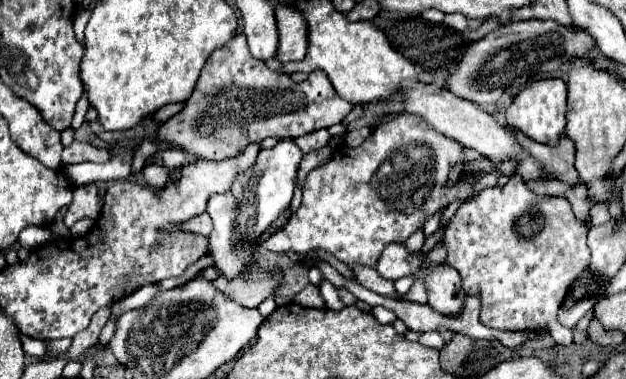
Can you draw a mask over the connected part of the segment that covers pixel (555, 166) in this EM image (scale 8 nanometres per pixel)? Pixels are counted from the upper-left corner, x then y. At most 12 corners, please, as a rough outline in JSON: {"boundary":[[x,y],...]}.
{"boundary":[[522,133],[528,151],[552,179],[580,183],[574,167],[576,145],[566,135],[556,147],[536,143]]}

